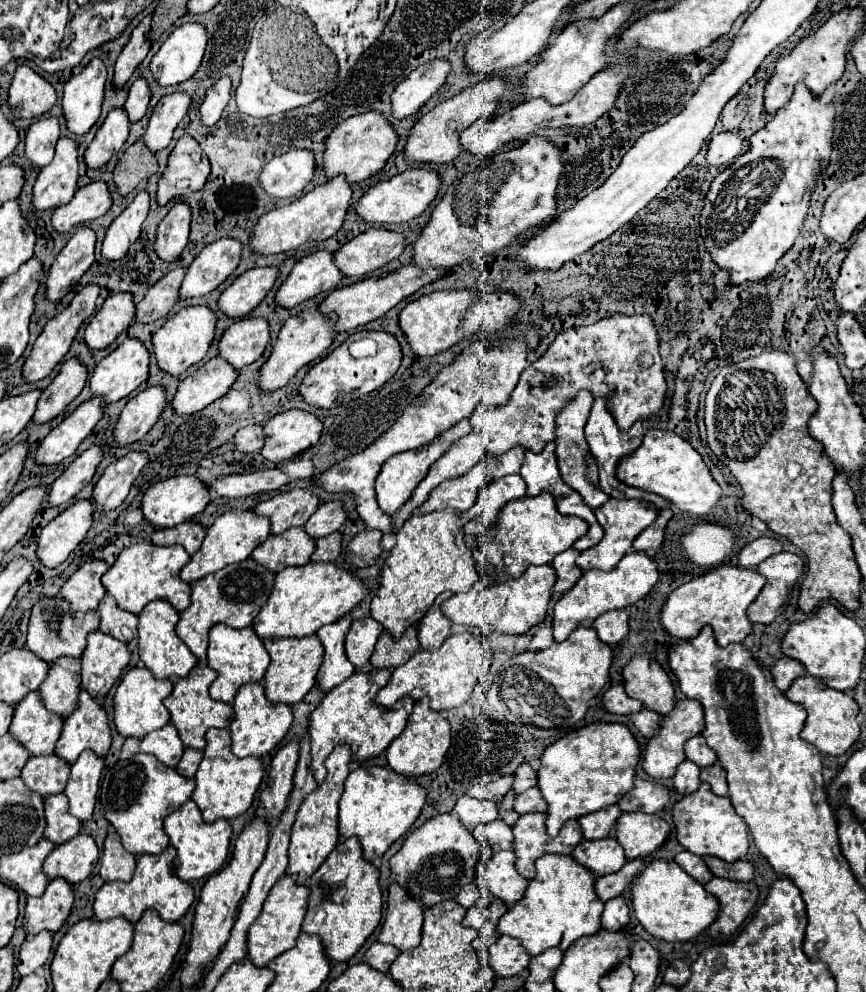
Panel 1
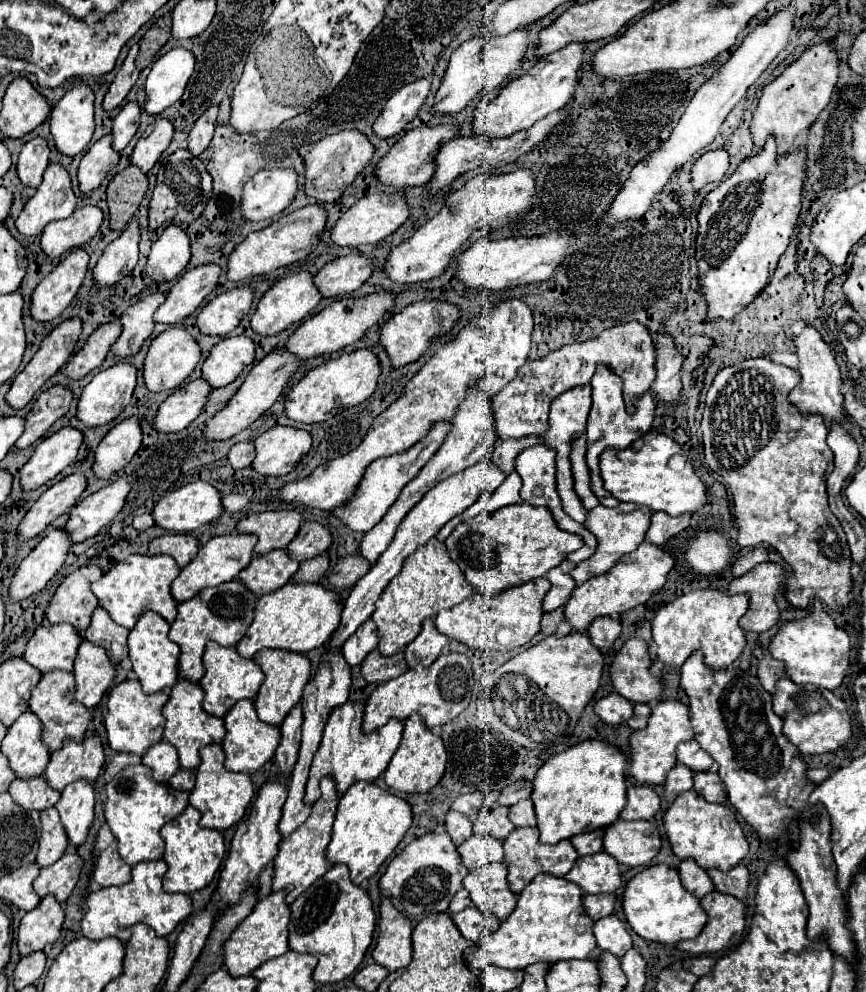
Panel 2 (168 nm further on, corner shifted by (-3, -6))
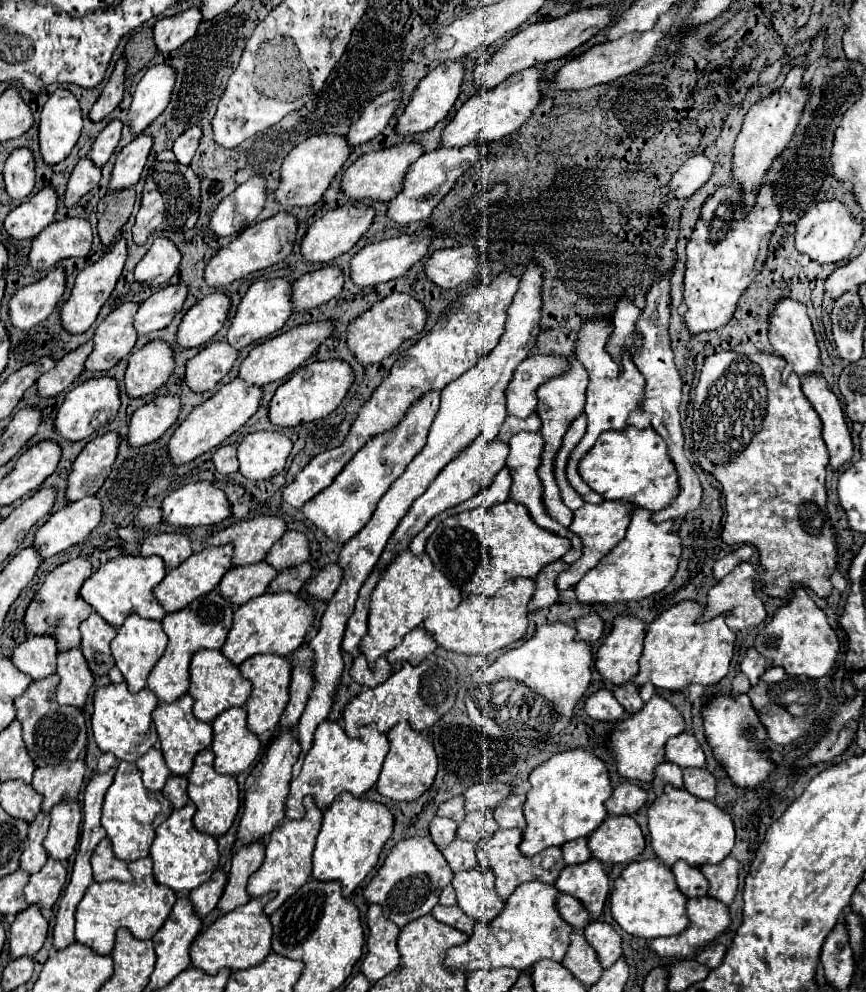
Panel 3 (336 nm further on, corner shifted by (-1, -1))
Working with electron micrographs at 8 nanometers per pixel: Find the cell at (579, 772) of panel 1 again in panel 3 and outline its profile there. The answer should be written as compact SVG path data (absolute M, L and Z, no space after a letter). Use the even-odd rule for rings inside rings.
M574 748L568 752L554 754L548 762L532 770L528 780L530 780L530 790L524 802L526 828L522 832L520 852L524 856L536 856L538 852L550 846L558 846L562 848L566 866L582 864L590 860L592 854L588 850L588 840L584 836L590 836L604 822L604 818L608 816L604 802L612 796L606 764L600 758L592 756L590 752L582 748Z

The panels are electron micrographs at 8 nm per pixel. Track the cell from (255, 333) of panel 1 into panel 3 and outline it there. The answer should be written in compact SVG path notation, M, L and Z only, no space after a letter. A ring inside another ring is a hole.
M212 342L188 360L184 372L184 384L192 392L212 390L232 368L238 352L226 342Z

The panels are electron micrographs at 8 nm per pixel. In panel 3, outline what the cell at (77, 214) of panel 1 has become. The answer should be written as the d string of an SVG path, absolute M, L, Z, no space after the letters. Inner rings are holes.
M66 218L52 222L34 240L28 254L34 270L50 270L60 260L86 256L92 246L92 228L88 220Z

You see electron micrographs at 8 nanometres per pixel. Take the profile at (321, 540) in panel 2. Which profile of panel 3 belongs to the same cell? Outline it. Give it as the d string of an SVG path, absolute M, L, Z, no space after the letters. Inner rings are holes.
M286 532L266 554L264 562L274 566L274 570L284 570L296 564L306 562L310 556L310 548L308 548L308 540L304 534L300 532Z

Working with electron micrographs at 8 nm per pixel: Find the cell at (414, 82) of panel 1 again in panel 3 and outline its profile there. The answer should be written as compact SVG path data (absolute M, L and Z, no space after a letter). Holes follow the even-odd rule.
M388 90L376 96L372 102L368 102L362 116L350 126L346 134L348 146L354 148L378 136L384 130L384 126L390 122L392 114L396 112L398 100L400 100L400 90Z

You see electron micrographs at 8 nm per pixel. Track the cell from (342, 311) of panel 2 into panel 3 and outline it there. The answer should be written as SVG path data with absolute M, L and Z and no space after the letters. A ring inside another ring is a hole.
M312 322L312 324L302 324L298 328L292 328L276 338L266 340L264 344L256 346L250 350L250 354L244 358L240 364L238 378L244 380L250 386L266 386L274 380L280 380L288 374L292 374L298 366L302 366L310 354L316 352L316 348L332 334L332 324L330 322Z

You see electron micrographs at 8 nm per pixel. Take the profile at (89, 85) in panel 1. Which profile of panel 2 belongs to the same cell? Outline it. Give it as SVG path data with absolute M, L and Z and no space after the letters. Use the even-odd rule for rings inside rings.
M78 85L52 107L50 131L56 147L64 155L82 153L94 135L94 91Z

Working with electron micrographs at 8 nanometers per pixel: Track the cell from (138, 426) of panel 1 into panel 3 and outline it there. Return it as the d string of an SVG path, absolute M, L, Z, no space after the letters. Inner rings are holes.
M106 432L84 446L68 472L68 484L64 492L64 500L68 504L84 496L94 496L98 492L110 474L110 466L116 460L118 440L118 434Z

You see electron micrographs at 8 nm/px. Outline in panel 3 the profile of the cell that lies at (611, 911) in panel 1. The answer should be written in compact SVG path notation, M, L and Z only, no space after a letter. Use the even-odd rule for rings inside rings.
M604 920L590 922L584 928L584 936L588 944L596 950L600 966L610 968L622 956L622 940L616 934L616 930L610 924L606 924Z

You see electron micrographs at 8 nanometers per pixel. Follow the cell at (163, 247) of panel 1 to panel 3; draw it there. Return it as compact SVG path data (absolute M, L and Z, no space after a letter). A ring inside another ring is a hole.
M156 238L148 248L146 256L136 264L134 278L136 282L152 288L164 286L176 274L180 258L182 256L178 248L170 240Z

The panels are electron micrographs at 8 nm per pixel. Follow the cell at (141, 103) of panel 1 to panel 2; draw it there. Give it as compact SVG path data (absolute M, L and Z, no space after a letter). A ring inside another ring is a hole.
M130 101L116 115L114 127L112 127L112 135L114 135L112 145L116 151L122 151L130 143L130 139L136 135L140 127L140 113L142 113L142 107L138 105L138 101Z

